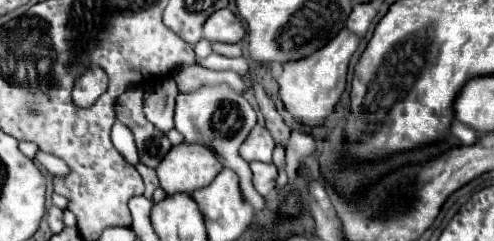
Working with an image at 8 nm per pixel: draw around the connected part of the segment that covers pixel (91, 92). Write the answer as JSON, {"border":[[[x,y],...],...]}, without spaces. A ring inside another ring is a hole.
{"border":[[[91,64],[91,68],[75,80],[75,88],[71,92],[71,98],[79,108],[83,108],[83,106],[87,108],[87,106],[95,104],[95,100],[105,92],[105,88],[107,88],[105,72]]]}

